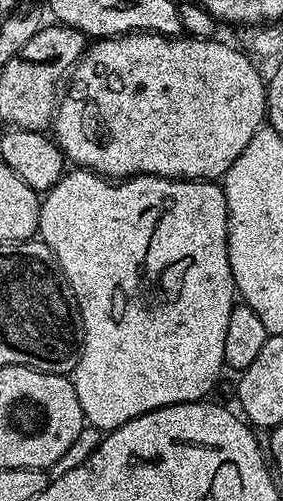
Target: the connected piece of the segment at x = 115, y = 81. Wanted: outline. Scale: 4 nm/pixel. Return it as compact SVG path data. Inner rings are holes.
M134 31L128 35L114 35L111 39L90 42L85 48L85 54L77 60L77 66L72 68L73 84L70 85L66 95L64 92L60 96L51 124L55 142L64 153L66 160L78 168L94 171L110 181L124 181L135 175L158 175L164 179L203 179L206 181L217 181L224 177L227 169L235 165L235 157L239 157L239 153L247 149L247 141L251 141L251 137L255 137L255 133L261 130L266 122L265 89L267 83L263 75L261 79L256 65L252 63L254 60L244 50L243 52L236 51L235 48L228 47L225 43L217 42L216 38L170 37L152 35L149 31Z

